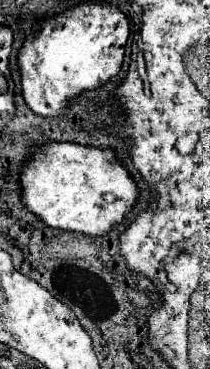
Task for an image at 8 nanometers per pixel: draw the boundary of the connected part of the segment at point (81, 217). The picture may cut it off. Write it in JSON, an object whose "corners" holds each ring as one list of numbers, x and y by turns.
{"corners":[[46,142,42,150,30,160,30,164,24,168,24,174,20,176,22,182,22,202,30,212,38,214,42,222,46,222,52,228,60,230,72,230,86,236,108,236,114,226,126,220,126,216,134,208,134,178,126,170,126,166,108,166,116,160,116,152,112,148,104,146,90,146,90,144,78,144,78,142]]}

